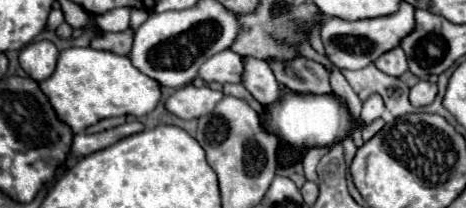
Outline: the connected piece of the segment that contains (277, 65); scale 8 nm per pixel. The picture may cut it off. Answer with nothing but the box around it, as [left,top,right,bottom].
[267,57,333,95]

